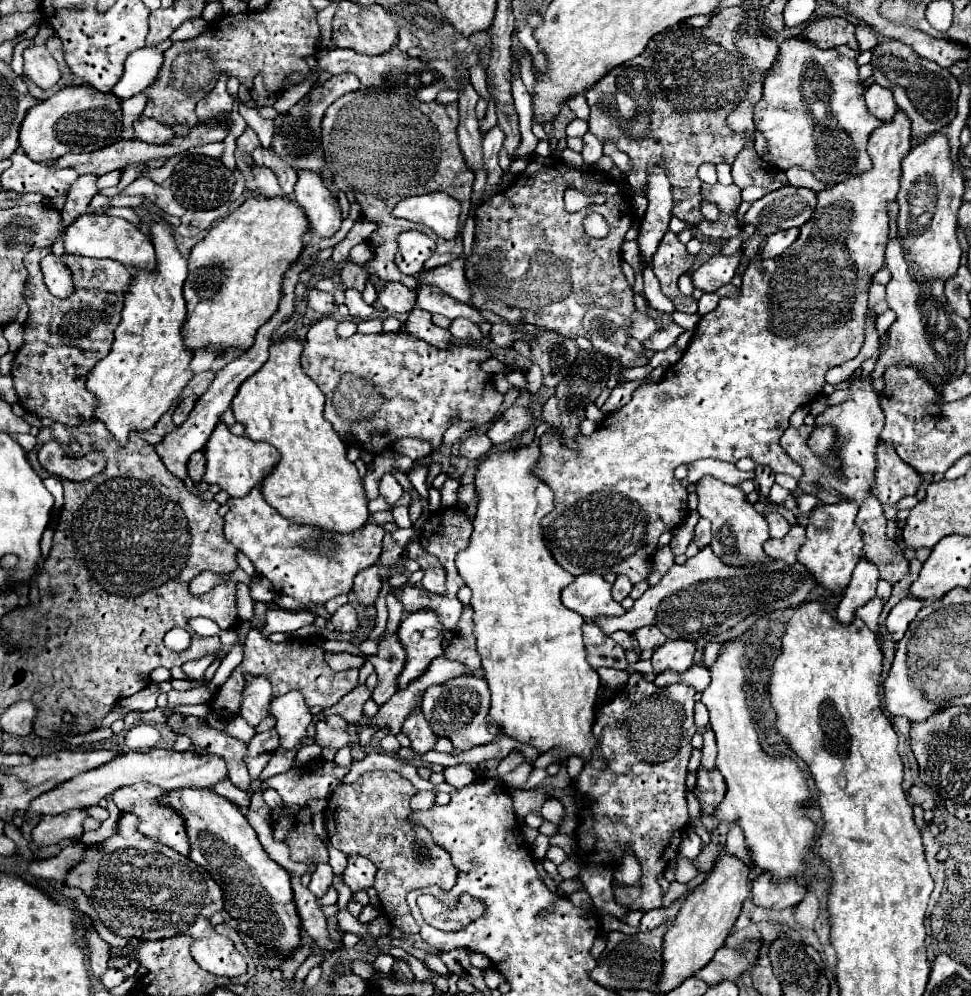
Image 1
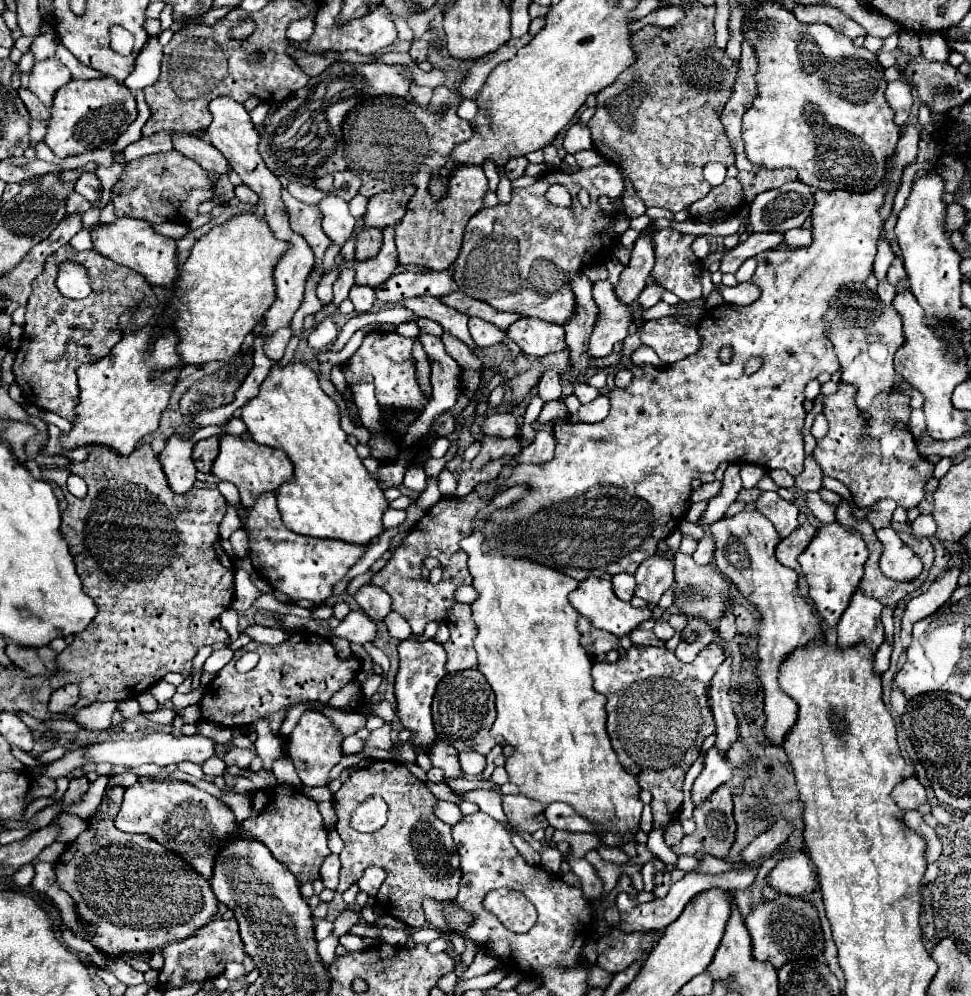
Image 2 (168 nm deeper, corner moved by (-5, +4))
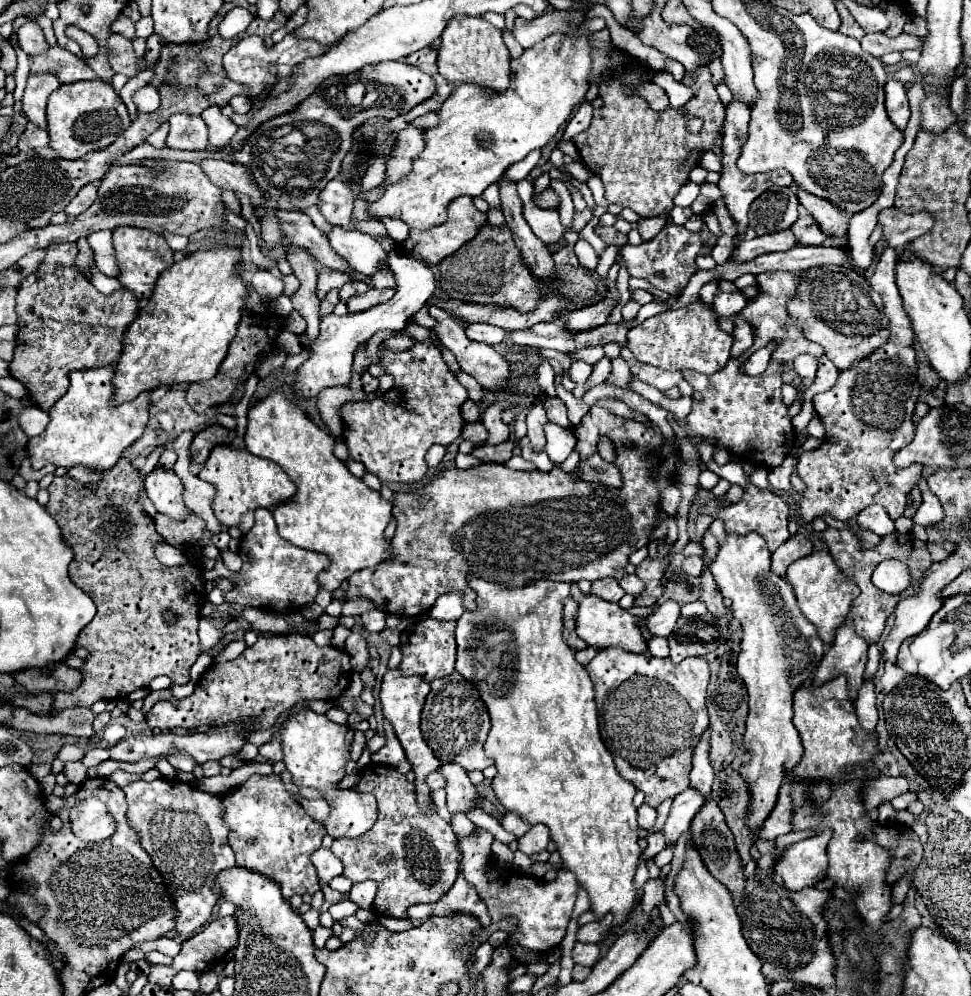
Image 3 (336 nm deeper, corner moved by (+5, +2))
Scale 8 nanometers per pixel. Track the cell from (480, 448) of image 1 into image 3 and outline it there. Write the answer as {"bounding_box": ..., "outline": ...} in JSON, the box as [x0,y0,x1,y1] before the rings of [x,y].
{"bounding_box":[472,439,514,463],"outline":[[[510,439],[504,443],[498,443],[498,445],[480,443],[472,449],[472,455],[484,463],[506,463],[512,457],[512,449],[514,449],[514,441],[510,441]]]}

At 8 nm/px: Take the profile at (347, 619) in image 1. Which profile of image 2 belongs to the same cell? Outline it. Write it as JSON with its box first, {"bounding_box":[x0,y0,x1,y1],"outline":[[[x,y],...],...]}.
{"bounding_box":[330,611,376,643],"outline":[[[350,611],[336,629],[330,629],[334,637],[348,639],[350,643],[372,643],[376,637],[376,623],[362,611]]]}

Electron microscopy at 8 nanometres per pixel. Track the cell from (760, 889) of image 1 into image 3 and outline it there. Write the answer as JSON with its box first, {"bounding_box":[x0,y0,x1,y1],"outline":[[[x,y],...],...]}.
{"bounding_box":[774,829,832,891],"outline":[[[826,829],[824,833],[794,843],[782,851],[774,865],[774,873],[784,879],[784,885],[790,891],[814,887],[818,881],[824,879],[828,869],[826,845],[830,837],[832,833]]]}

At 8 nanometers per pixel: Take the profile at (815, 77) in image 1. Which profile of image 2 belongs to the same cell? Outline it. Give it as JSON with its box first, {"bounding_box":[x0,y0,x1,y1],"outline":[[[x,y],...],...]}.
{"bounding_box":[742,1,900,191],"outline":[[[762,1],[756,11],[758,21],[742,21],[742,35],[754,47],[760,71],[756,73],[758,97],[744,115],[742,141],[746,157],[768,169],[794,167],[798,179],[810,187],[834,191],[874,191],[886,173],[886,161],[894,155],[900,139],[900,127],[894,123],[894,111],[886,103],[884,67],[876,55],[856,47],[852,39],[824,23],[800,23],[792,11],[778,1]]]}

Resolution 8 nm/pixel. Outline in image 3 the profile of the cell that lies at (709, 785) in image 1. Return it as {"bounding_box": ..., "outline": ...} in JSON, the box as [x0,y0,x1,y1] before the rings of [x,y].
{"bounding_box":[690,799,744,893],"outline":[[[708,799],[702,809],[696,813],[696,817],[692,819],[690,825],[690,835],[692,835],[692,845],[698,849],[702,861],[706,863],[708,871],[722,883],[726,885],[732,893],[742,893],[744,889],[744,875],[742,875],[742,865],[740,865],[740,857],[736,853],[734,847],[734,837],[724,821],[724,813],[720,811],[718,803],[714,799]]]}

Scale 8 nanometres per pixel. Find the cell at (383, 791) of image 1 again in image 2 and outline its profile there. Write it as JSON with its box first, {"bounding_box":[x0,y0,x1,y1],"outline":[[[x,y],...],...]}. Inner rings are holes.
{"bounding_box":[334,761,460,929],"outline":[[[376,761],[364,769],[354,771],[348,781],[334,795],[334,809],[338,813],[336,831],[344,839],[344,849],[340,853],[342,871],[338,893],[344,893],[352,883],[356,883],[364,871],[372,865],[386,871],[384,887],[378,891],[378,909],[384,915],[392,915],[412,929],[426,923],[422,901],[424,899],[454,899],[460,889],[460,859],[452,839],[452,827],[442,823],[434,809],[438,799],[432,795],[426,783],[418,781],[404,763],[398,761]],[[368,795],[382,795],[388,803],[388,821],[376,833],[352,831],[348,819],[350,813]]]}

